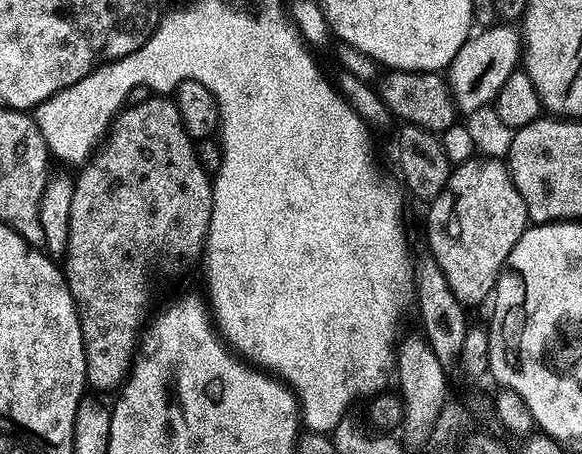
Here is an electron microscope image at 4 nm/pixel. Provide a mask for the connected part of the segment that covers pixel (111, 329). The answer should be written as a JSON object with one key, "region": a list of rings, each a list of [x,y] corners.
{"region":[[[151,98],[155,99],[124,106],[111,120],[101,146],[82,164],[80,171],[83,172],[74,176],[65,274],[69,293],[79,311],[87,387],[96,387],[99,391],[114,392],[122,388],[133,366],[141,332],[148,322],[151,278],[155,274],[171,275],[198,259],[200,262],[211,220],[212,180],[196,155],[196,144],[183,127],[181,113],[170,98]]]}

